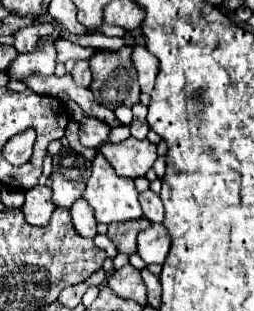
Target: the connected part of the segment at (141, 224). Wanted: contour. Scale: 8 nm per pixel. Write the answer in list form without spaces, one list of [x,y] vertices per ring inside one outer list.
[[[145,218],[131,220],[131,222],[119,222],[119,224],[109,224],[109,240],[117,246],[119,252],[123,254],[135,254],[137,252],[137,234],[145,228],[149,228],[151,222]]]

